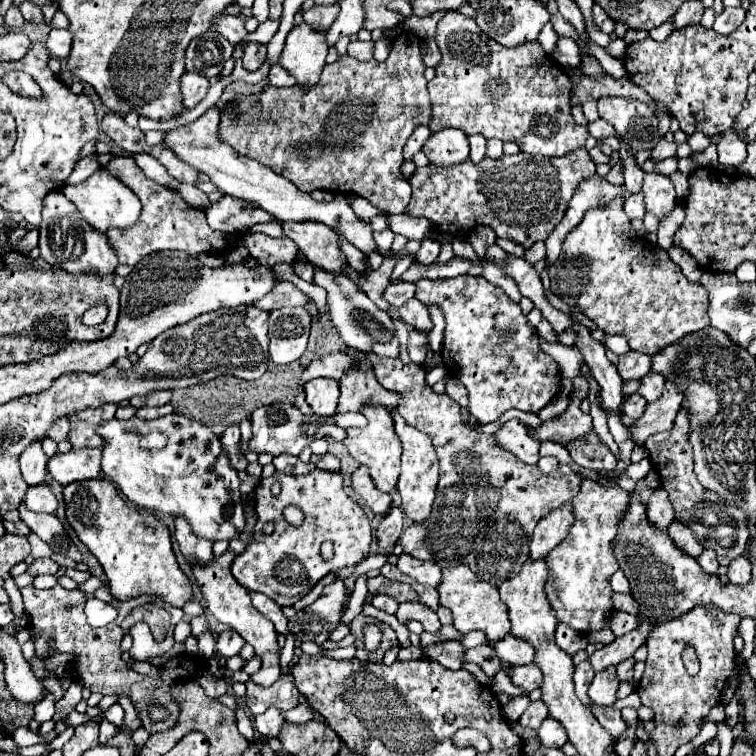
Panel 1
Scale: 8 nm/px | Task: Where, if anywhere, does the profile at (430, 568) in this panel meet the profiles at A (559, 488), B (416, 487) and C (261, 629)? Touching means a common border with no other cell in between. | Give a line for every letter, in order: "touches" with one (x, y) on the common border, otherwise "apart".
A: touches (424, 560)
B: apart
C: apart

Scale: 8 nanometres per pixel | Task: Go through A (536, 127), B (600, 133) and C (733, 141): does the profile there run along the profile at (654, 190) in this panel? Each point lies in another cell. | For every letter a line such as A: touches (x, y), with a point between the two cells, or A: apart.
A: apart
B: apart
C: apart

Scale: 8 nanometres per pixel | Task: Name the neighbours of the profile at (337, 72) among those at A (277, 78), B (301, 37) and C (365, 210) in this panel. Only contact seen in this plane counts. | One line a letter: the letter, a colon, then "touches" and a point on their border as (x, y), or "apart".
A: touches (281, 86)
B: touches (314, 83)
C: touches (368, 202)

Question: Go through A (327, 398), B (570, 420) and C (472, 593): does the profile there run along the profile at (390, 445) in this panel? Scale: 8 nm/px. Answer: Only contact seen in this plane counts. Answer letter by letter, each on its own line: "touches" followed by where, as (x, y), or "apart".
A: apart
B: apart
C: apart

